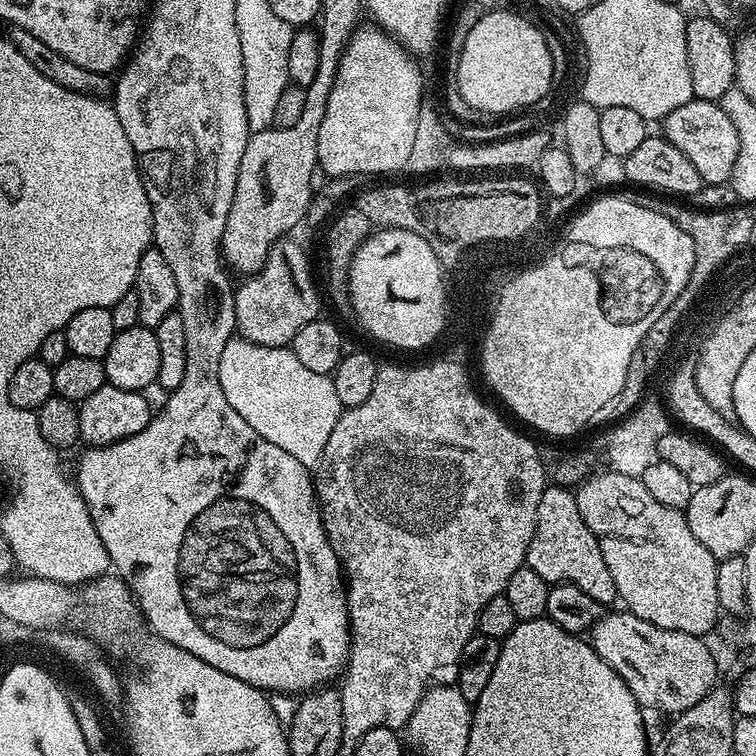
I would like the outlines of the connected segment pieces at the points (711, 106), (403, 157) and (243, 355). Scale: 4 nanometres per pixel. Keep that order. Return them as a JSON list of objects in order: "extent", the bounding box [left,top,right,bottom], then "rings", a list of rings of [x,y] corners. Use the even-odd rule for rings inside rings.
[{"extent":[662,98,740,185],"rings":[[[693,98],[686,102],[686,106],[678,106],[678,110],[664,117],[662,127],[664,139],[678,146],[678,150],[682,150],[682,154],[694,162],[694,170],[698,170],[705,185],[727,185],[731,181],[740,153],[740,139],[730,114],[726,114],[726,110],[717,101]]]},{"extent":[316,26,424,178],"rings":[[[365,26],[357,27],[351,38],[348,40],[348,45],[344,48],[342,58],[338,62],[338,74],[334,78],[334,86],[330,90],[330,102],[326,102],[326,115],[322,118],[322,126],[318,126],[318,158],[316,163],[321,173],[325,177],[331,178],[334,176],[362,176],[371,178],[379,172],[396,172],[404,163],[406,165],[413,159],[412,151],[414,150],[415,130],[418,129],[422,107],[420,107],[420,99],[424,96],[424,80],[420,77],[420,68],[417,61],[414,59],[411,52],[404,47],[403,44],[389,36],[383,28],[379,26],[371,26],[372,28],[364,28]]]},{"extent":[218,338,342,469],"rings":[[[234,338],[226,342],[222,350],[218,382],[222,382],[226,402],[230,402],[266,442],[274,442],[274,446],[298,458],[302,466],[315,469],[322,450],[326,450],[330,430],[334,430],[342,411],[331,375],[306,370],[291,347],[258,346],[249,340]]]}]

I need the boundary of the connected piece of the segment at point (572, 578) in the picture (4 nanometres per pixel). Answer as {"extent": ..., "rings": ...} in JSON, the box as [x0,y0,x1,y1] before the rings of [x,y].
{"extent":[526,487,617,606],"rings":[[[545,487],[542,502],[538,502],[538,518],[534,526],[534,538],[528,547],[526,564],[534,570],[534,574],[542,574],[550,586],[573,584],[578,586],[578,590],[586,590],[594,602],[605,606],[617,603],[614,574],[610,574],[610,566],[606,566],[606,558],[602,558],[597,536],[590,526],[586,526],[582,514],[578,514],[576,494],[571,487]]]}

